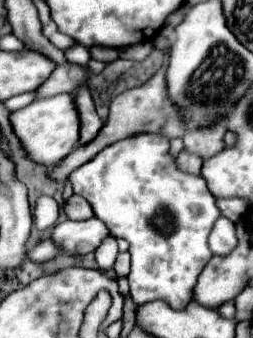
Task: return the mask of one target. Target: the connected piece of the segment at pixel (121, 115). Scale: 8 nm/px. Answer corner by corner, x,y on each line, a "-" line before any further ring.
165,67
159,69
159,73
155,77
151,77
145,85
117,95
111,101
109,117
107,117
105,125
101,127
99,135
93,141
75,147
65,159
59,161
59,165
53,165
49,169
49,177
57,183
65,183
73,169
77,169
83,163
87,163
89,159
93,159
101,149
105,149
107,145
113,145
115,141
121,141
121,139
127,139
127,137
133,137
139,133
159,133
165,139
185,135
185,129
181,129
181,121
177,121
177,117
173,117
173,105
169,105
169,99
165,97

